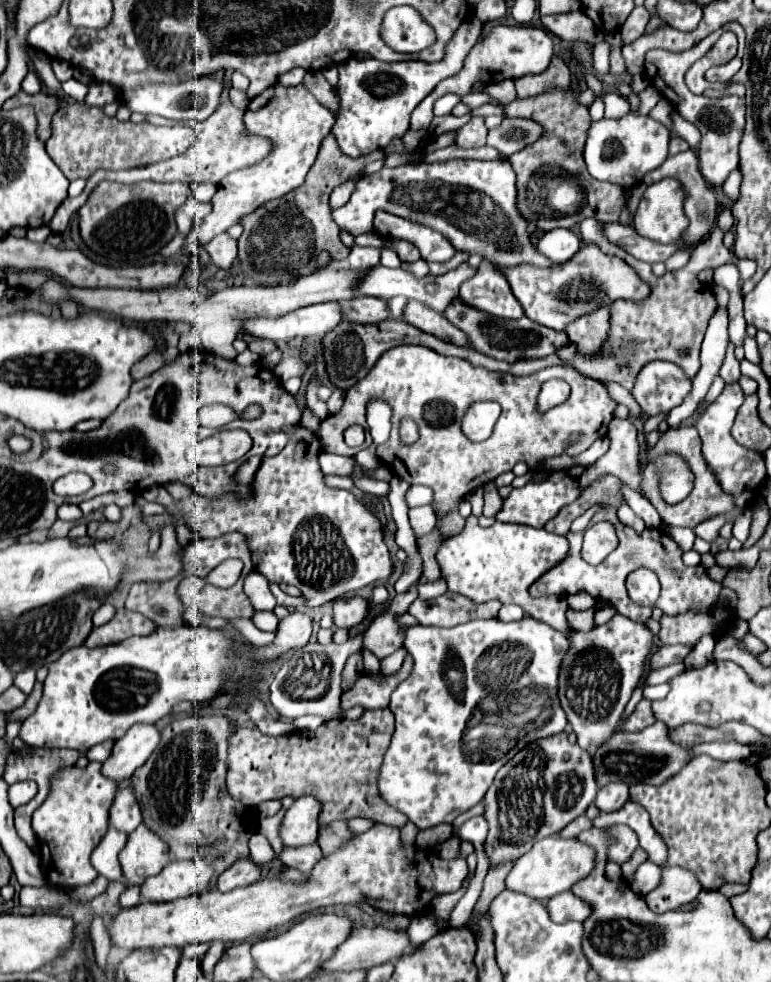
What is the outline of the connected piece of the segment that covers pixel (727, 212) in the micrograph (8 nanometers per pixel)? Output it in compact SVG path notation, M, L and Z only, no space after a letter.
M727 206L723 208L720 213L718 212L718 216L716 218L716 224L720 227L724 232L729 231L734 225L734 218L732 216L731 207Z

